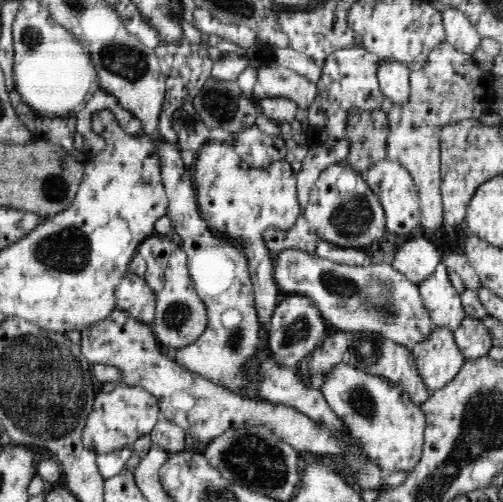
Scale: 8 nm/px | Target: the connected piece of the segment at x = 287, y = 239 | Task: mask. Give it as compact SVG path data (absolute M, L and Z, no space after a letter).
M301 213L290 229L279 230L278 228L268 228L263 233L263 240L269 249L269 256L274 260L280 251L284 249L296 249L314 254L319 237L312 225Z

